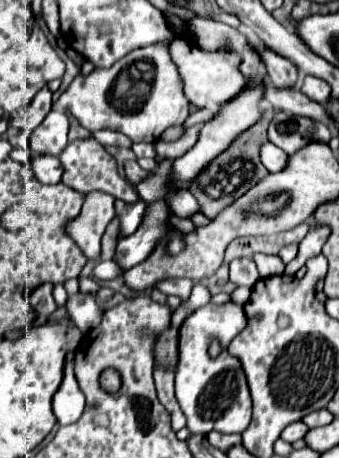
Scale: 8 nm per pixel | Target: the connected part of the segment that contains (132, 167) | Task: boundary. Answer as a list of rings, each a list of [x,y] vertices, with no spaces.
[[[126,161],[124,169],[126,169],[126,177],[128,177],[132,183],[136,183],[136,185],[138,185],[144,177],[148,177],[148,175],[150,175],[150,171],[140,169],[140,165],[138,165],[136,161]]]

